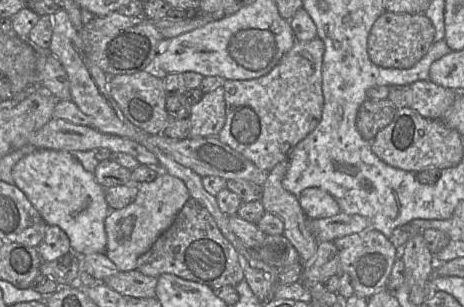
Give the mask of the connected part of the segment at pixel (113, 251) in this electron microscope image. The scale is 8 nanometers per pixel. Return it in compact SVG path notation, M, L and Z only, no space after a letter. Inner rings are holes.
M160 172L154 181L138 184L138 195L131 204L109 212L104 223L107 235L105 253L119 271L137 268L138 258L171 226L189 198L189 191L181 179Z

